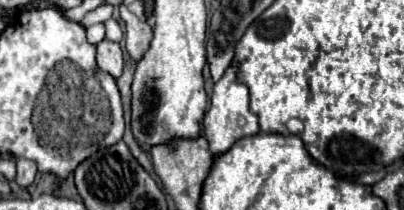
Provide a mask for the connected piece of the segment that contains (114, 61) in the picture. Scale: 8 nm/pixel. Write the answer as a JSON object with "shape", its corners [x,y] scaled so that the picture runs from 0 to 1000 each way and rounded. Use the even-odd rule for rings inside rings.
{"shape":[[[252,190],[248,210],[238,210],[238,295],[243,295],[248,333],[292,371],[302,352],[302,314],[307,314],[297,219],[287,200]]]}

